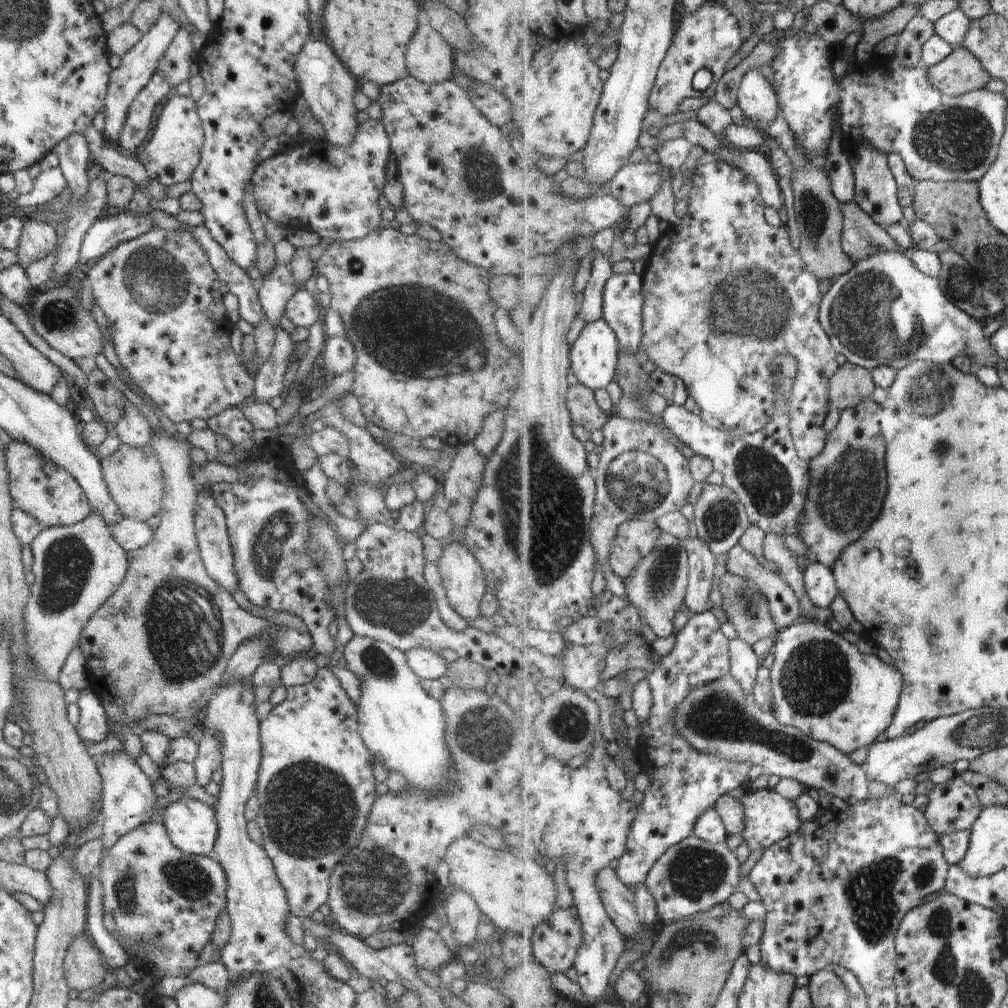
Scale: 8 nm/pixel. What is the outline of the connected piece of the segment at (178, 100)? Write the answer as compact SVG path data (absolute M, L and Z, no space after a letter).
M172 96L162 108L158 122L154 124L154 132L145 142L145 148L138 160L146 168L150 180L156 180L166 187L189 183L194 170L200 164L204 139L195 100L192 97Z

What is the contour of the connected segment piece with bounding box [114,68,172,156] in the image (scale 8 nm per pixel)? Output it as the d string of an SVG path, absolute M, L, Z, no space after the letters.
M157 68L150 82L134 98L126 114L126 122L122 126L120 138L114 145L123 154L133 156L138 146L148 138L154 108L170 92L171 88L172 84L162 74L162 68Z

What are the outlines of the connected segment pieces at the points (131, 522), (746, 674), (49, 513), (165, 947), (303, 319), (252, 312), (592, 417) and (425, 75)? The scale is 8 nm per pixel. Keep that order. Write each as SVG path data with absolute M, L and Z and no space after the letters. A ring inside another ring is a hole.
M128 517L107 527L111 537L126 552L138 550L145 547L146 544L150 544L150 540L154 540L154 532L156 532L156 529L153 529L147 522L140 522Z
M736 638L730 641L731 646L731 673L734 678L742 682L742 688L753 694L758 680L758 672L764 665L762 656L754 652L754 646L745 640Z
M13 440L4 448L4 456L10 476L8 486L13 502L45 528L78 524L90 516L88 497L70 472L52 464L50 460L38 455L32 446L18 440Z
M146 823L140 824L138 828L134 828L134 830L130 830L130 832L126 832L124 836L121 836L116 843L107 851L105 857L103 858L100 864L100 884L102 884L102 896L104 896L104 911L105 913L112 914L112 918L114 918L114 922L116 922L116 927L114 931L111 933L115 939L121 944L121 947L126 950L130 950L132 952L132 956L134 956L134 961L138 962L138 966L140 966L140 970L144 972L146 975L150 975L151 971L160 972L162 976L181 976L184 977L188 970L192 970L197 966L198 956L200 953L209 947L209 943L211 942L212 932L214 931L214 927L216 925L216 921L224 909L226 908L226 889L227 889L227 878L224 869L212 858L208 858L208 856L194 856L186 854L182 852L179 848L176 848L172 842L170 842L170 838L168 838L168 834L166 834L166 828L162 826L162 823ZM146 944L150 944L150 952L142 952L144 950L144 946Z
M302 289L287 300L285 312L294 326L310 330L314 324L322 322L322 307L307 290Z
M206 227L195 228L191 235L206 252L208 262L214 268L214 272L218 274L218 278L230 288L229 292L238 299L239 318L246 320L254 328L260 322L264 322L266 320L265 313L257 295L255 281L251 280L240 266L236 266L236 262L230 260L222 245L210 236Z
M580 382L569 391L569 407L575 424L585 426L592 432L604 430L612 417L612 414L602 410L596 391Z
M423 19L406 47L406 66L410 76L424 84L451 80L456 73L454 50Z

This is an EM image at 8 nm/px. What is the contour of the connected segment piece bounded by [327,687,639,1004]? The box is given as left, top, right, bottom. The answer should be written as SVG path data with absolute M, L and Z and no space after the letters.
M452 687L446 689L446 694L438 702L446 714L446 744L454 760L450 788L440 794L424 794L406 782L407 788L403 792L389 790L377 796L360 842L346 852L330 874L327 903L334 920L350 935L363 941L378 930L404 932L408 926L412 929L415 922L421 922L437 905L442 887L435 872L438 862L446 856L449 844L463 837L476 824L490 826L516 844L532 848L549 865L566 864L573 904L584 924L584 946L580 948L575 965L579 973L578 983L592 1004L607 998L612 976L628 945L606 910L598 888L598 876L628 851L630 832L639 806L631 802L626 793L618 792L610 784L606 772L606 764L610 760L609 747L597 744L592 758L577 768L562 762L557 755L550 755L547 752L548 739L542 736L534 718L535 695L513 696L503 690L488 695L485 688L460 690Z

